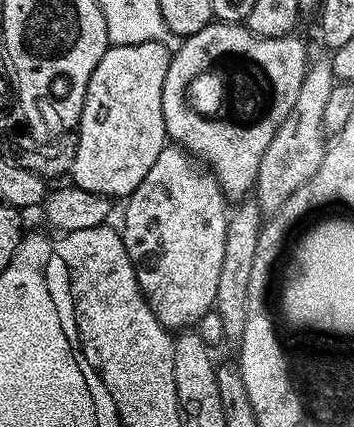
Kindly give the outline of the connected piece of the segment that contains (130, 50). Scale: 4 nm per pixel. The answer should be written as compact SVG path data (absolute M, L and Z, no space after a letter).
M161 41L111 45L101 55L101 63L93 71L85 91L85 103L77 126L75 158L69 166L70 180L85 191L100 193L112 199L126 199L145 179L149 167L168 144L165 115L161 111L161 91L165 87L165 71L169 71L172 50Z

